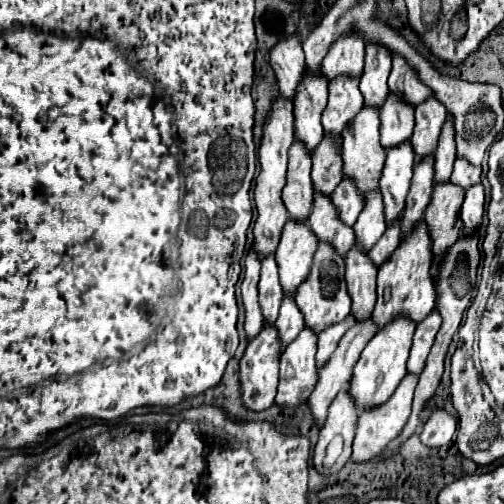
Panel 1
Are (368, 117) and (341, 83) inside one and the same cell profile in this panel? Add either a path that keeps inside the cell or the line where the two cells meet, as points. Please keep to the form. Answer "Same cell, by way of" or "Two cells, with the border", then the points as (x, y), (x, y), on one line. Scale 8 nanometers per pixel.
Two cells, with the border (341, 142), (344, 129), (347, 128), (347, 126), (355, 119), (356, 113), (359, 113), (360, 109), (364, 108), (364, 105)

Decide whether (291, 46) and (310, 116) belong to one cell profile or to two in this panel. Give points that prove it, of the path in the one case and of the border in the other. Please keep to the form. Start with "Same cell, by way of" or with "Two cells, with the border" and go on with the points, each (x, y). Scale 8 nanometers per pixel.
Two cells, with the border (293, 102), (296, 93), (298, 92), (299, 86), (303, 83), (303, 78), (306, 69)

